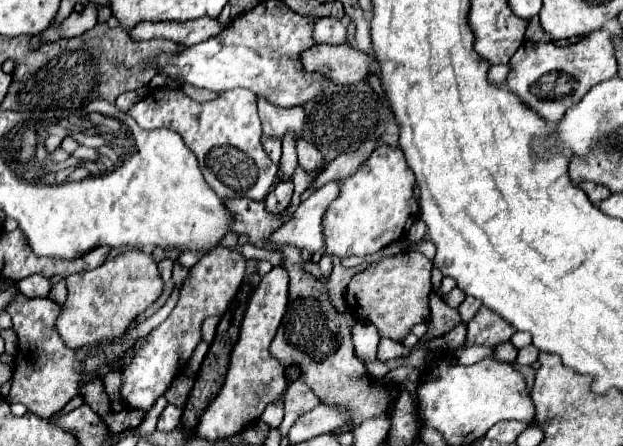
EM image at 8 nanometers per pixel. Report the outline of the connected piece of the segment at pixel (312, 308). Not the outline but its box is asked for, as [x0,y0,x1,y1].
[270,246,392,426]

